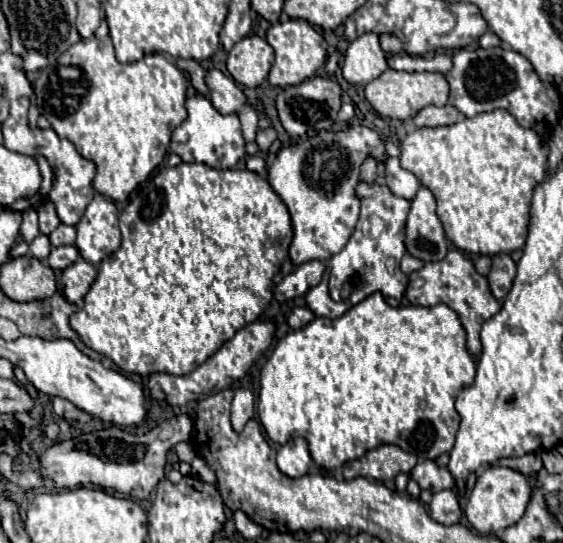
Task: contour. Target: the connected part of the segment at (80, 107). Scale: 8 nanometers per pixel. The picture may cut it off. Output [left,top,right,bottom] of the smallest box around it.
[33,19,187,202]

